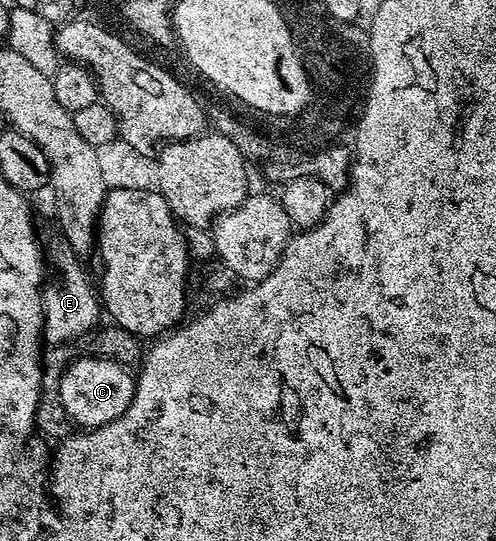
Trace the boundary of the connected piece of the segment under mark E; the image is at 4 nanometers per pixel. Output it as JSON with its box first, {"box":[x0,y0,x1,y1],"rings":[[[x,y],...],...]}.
{"box":[42,244,100,343],"rings":[[[60,244],[52,254],[49,254],[49,266],[50,269],[52,266],[53,269],[59,271],[52,278],[50,275],[49,281],[42,289],[44,341],[46,343],[51,341],[75,342],[100,325],[100,295],[97,293],[96,285],[94,288],[91,284],[86,268],[83,267],[86,266],[84,259],[78,258],[71,246]]]}

